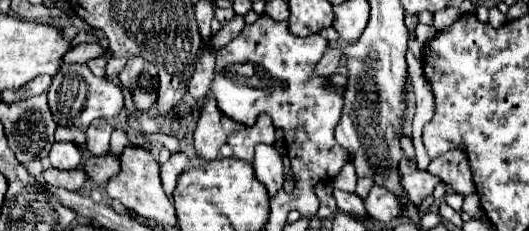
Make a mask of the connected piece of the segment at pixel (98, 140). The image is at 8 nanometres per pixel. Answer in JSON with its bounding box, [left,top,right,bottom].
[86,120,112,156]

